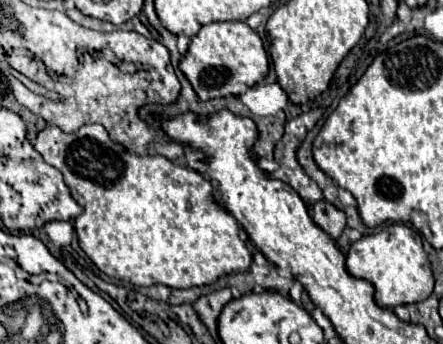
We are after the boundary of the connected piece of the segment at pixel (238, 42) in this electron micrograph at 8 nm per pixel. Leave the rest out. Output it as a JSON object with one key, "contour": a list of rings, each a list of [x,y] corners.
{"contour":[[[222,21],[204,25],[198,35],[192,37],[188,53],[180,61],[182,73],[192,83],[196,95],[202,101],[226,97],[226,95],[242,95],[252,85],[260,83],[268,75],[268,53],[262,45],[262,39],[256,31],[252,31],[242,21]]]}

